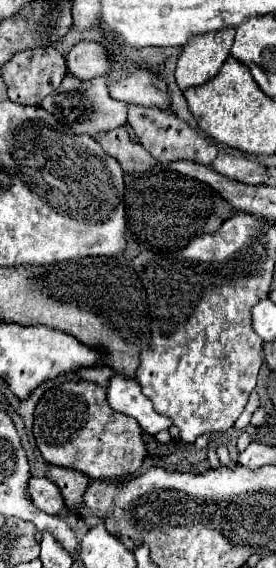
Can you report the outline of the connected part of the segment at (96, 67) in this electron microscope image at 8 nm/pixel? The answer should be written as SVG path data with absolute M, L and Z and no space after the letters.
M80 42L66 56L68 72L80 80L92 80L112 70L106 46L96 42Z

